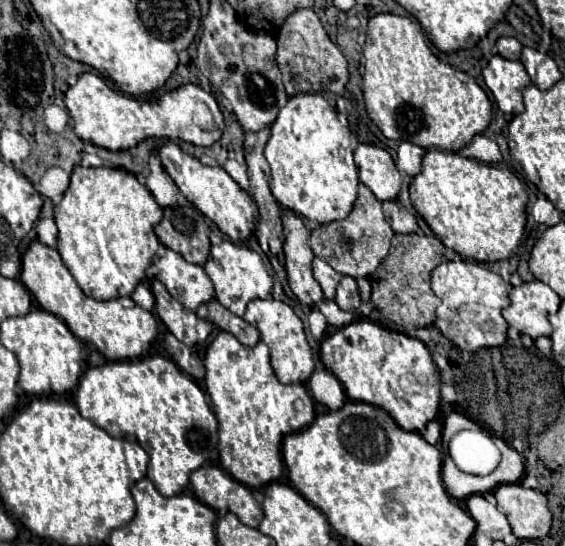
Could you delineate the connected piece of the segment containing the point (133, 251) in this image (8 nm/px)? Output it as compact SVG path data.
M75 167L71 173L71 185L65 191L61 203L55 205L53 217L59 227L57 251L61 253L63 263L67 265L83 293L99 301L131 295L161 245L153 227L161 221L163 209L157 205L151 191L143 183L139 183L133 173L127 173L123 169Z

